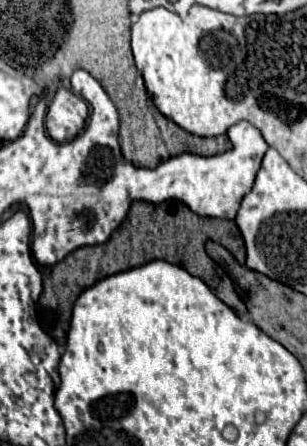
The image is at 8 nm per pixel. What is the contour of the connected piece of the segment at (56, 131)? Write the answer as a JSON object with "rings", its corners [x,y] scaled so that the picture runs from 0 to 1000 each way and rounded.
{"rings":[[[195,197],[150,251],[150,296],[176,318],[248,309],[287,265],[287,233],[267,215],[241,215],[221,197]]]}

